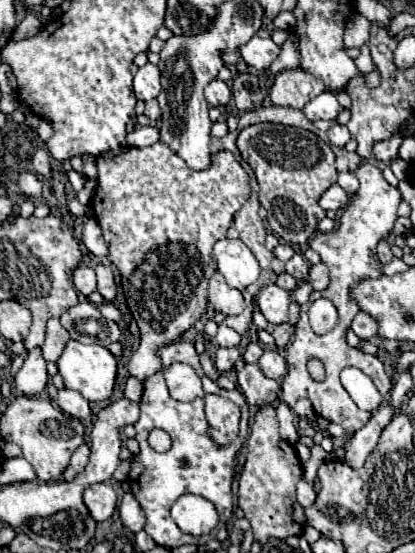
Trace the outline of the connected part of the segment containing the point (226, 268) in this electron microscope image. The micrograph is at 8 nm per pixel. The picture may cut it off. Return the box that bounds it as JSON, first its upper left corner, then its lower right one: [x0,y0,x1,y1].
[214,240,260,292]

